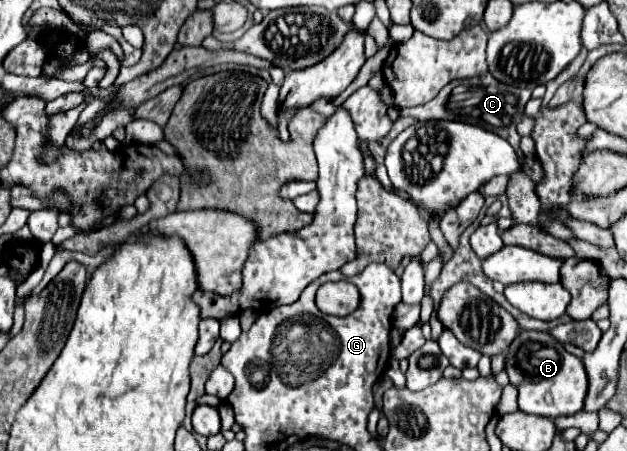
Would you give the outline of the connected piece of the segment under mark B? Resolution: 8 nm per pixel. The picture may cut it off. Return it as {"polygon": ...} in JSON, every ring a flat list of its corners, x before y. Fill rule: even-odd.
{"polygon":[[522,331,506,351,506,371,508,371,510,383,518,387,518,407,524,413,556,419,560,415,574,415,584,407,584,397,588,393,586,369,578,357,564,351,562,343,552,339,546,331]]}

